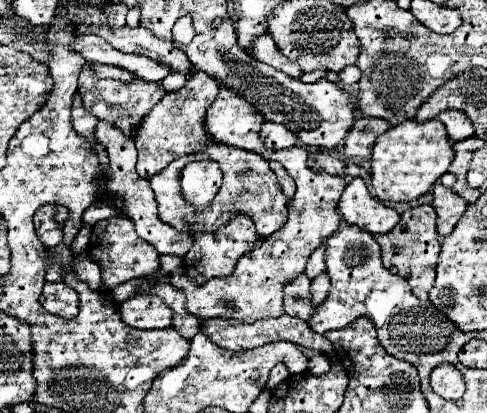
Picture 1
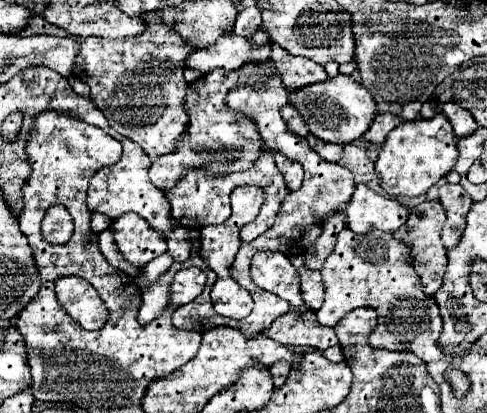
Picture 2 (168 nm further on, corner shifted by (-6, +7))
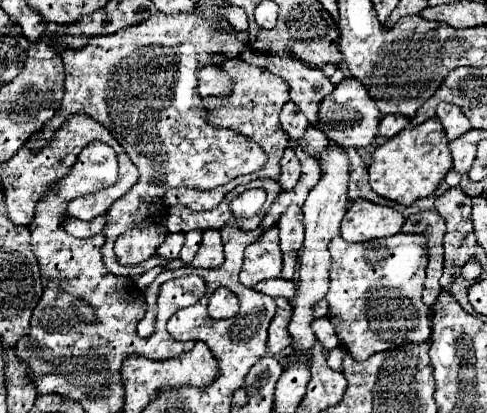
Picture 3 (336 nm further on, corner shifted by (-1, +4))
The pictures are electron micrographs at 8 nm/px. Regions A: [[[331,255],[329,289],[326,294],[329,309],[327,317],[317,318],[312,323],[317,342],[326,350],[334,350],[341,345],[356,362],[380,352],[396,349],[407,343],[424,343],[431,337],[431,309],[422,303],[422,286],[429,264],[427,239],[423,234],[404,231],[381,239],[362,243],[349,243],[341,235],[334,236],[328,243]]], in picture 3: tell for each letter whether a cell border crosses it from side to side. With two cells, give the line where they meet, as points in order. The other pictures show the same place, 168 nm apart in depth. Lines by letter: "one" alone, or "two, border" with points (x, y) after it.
A: two, border (327, 316), (334, 330), (340, 344)

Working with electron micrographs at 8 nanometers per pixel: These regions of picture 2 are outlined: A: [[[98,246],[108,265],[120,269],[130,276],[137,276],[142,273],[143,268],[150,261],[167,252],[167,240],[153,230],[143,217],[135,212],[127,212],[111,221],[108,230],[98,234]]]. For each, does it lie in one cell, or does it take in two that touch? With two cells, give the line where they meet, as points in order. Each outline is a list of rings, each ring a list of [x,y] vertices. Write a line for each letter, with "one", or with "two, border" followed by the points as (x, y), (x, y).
A: two, border (108, 230), (112, 233), (114, 243), (120, 254), (133, 267), (141, 270)

